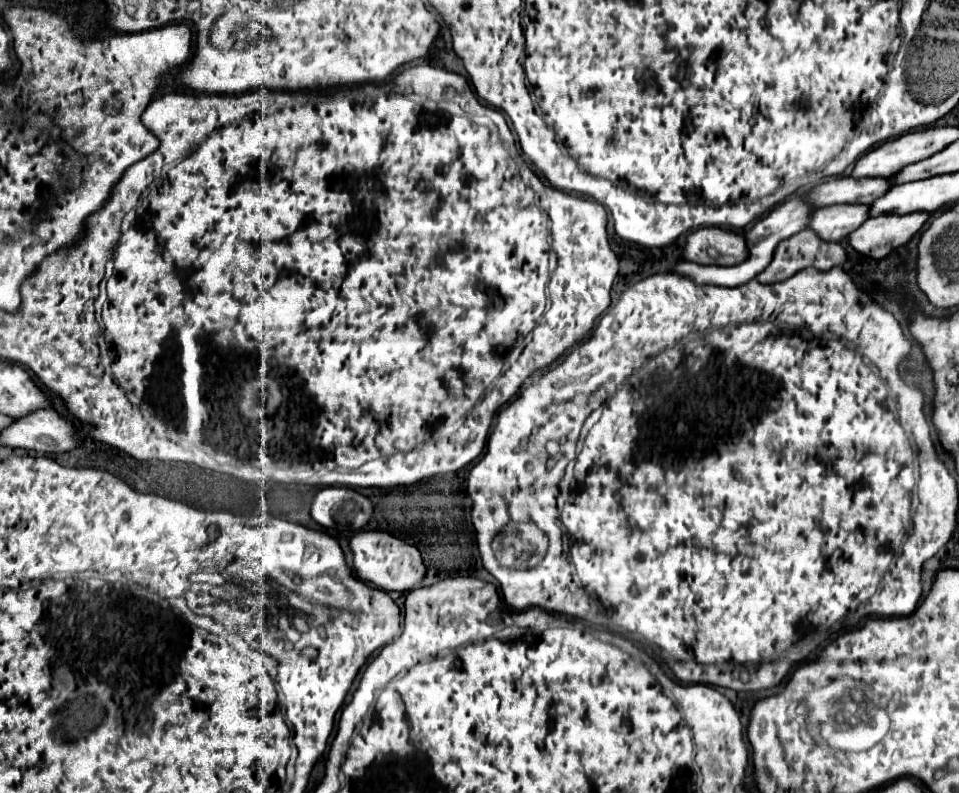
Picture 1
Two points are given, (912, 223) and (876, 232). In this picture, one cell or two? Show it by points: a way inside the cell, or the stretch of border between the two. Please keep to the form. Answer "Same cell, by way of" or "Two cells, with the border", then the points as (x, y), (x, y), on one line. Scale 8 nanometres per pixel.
Same cell, by way of (894, 230)

